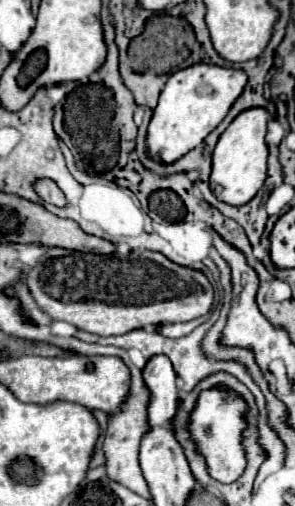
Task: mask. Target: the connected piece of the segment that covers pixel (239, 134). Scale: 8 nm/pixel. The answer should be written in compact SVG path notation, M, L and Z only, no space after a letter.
M251 108L241 112L229 128L223 132L221 140L217 142L213 150L213 170L209 188L217 196L217 200L227 202L231 206L243 206L259 192L267 178L267 144L265 144L265 132L267 132L267 120L269 114L265 108Z

